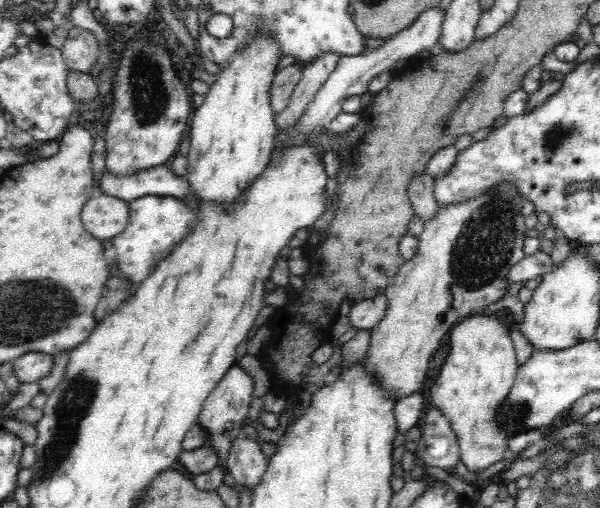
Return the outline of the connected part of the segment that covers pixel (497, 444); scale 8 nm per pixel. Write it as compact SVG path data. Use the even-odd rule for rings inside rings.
M472 312L452 326L449 336L450 353L430 388L431 405L450 422L460 447L460 460L468 471L477 474L502 460L508 449L510 437L499 430L495 415L500 402L509 394L519 364L510 331L494 312Z

